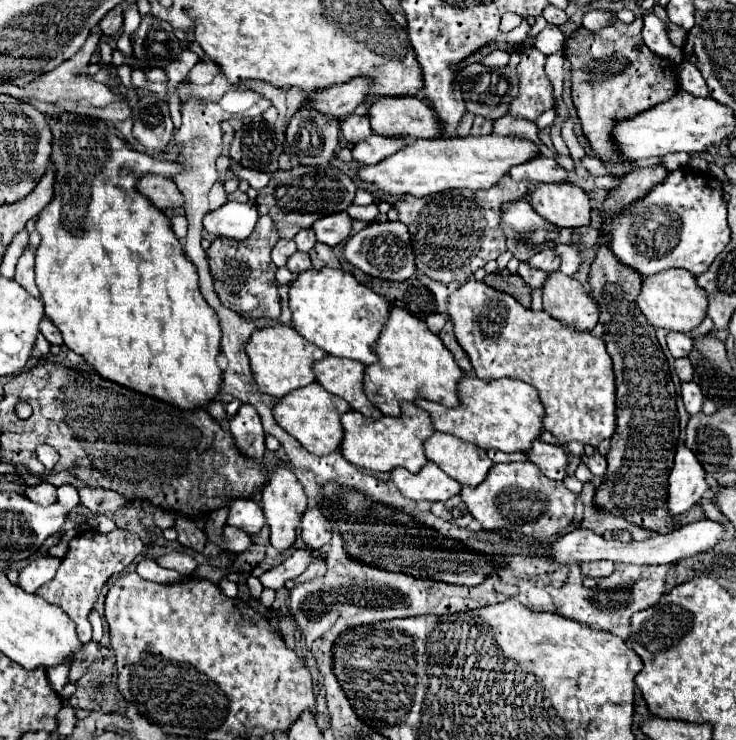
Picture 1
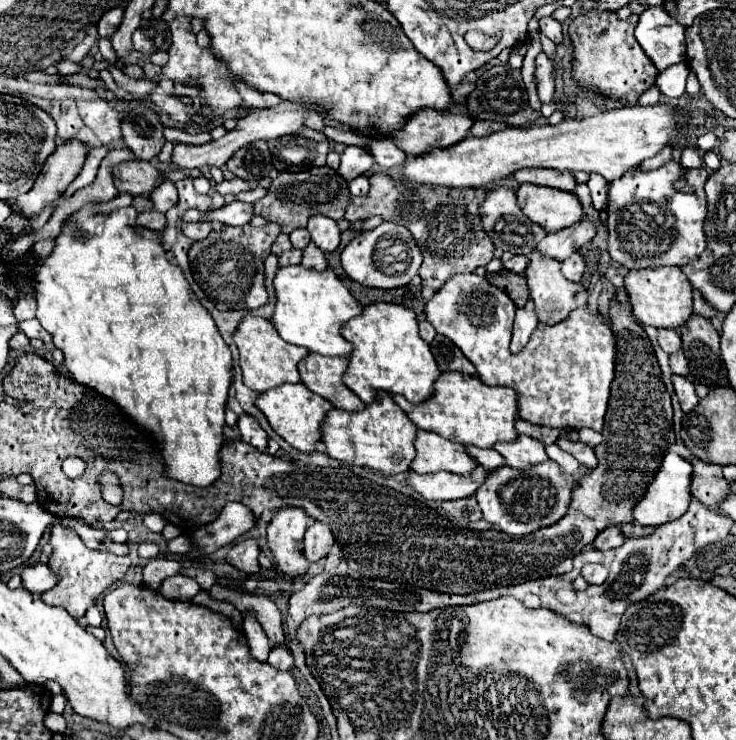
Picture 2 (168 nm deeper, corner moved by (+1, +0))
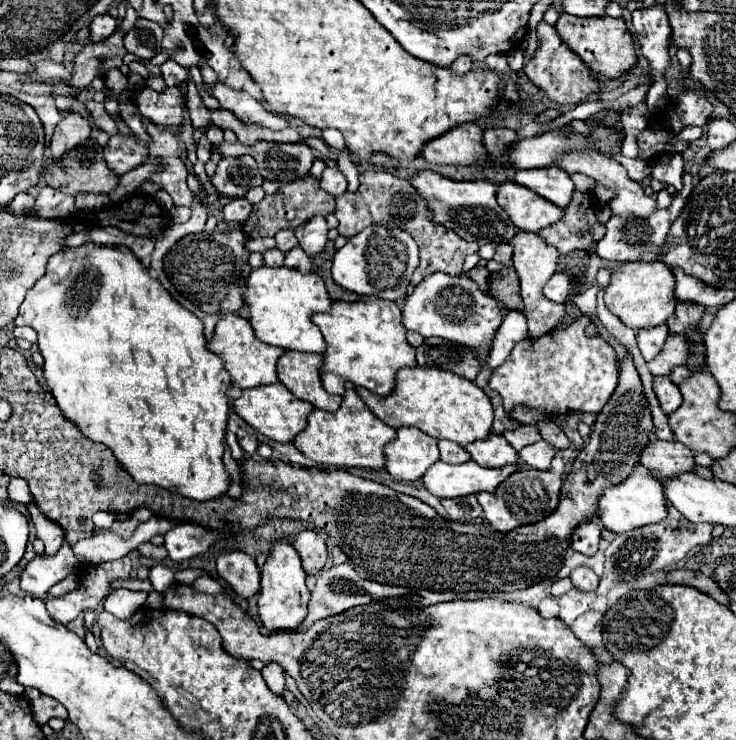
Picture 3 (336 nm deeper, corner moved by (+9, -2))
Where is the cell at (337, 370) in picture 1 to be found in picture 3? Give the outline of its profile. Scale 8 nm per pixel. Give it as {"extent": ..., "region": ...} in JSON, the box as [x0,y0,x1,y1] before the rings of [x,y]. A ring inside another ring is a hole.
{"extent":[277,351,341,411],"region":[[[285,351],[277,361],[279,381],[297,397],[309,401],[315,409],[337,411],[341,405],[339,395],[329,395],[319,379],[321,355],[319,353],[301,353]]]}

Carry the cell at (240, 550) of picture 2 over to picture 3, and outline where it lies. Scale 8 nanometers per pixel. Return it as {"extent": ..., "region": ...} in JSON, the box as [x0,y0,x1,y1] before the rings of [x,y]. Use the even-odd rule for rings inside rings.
{"extent":[217,553,261,599],"region":[[[223,553],[217,559],[217,573],[243,599],[251,599],[261,589],[261,571],[255,565],[255,559],[247,553]]]}

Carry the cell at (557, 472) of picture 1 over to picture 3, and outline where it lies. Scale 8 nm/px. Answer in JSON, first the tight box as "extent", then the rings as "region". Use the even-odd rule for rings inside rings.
{"extent":[465,435,519,467],"region":[[[499,435],[473,441],[465,445],[465,451],[481,467],[503,467],[519,461],[519,453],[505,441],[505,437],[499,437]]]}

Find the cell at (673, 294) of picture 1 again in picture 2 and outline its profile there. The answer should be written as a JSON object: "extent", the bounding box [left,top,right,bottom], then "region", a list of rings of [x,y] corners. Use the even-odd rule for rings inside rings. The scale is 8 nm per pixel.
{"extent":[625,267,693,329],"region":[[[679,267],[629,271],[625,277],[625,291],[633,305],[633,315],[641,321],[641,325],[653,325],[657,329],[679,329],[693,315],[693,287]]]}

